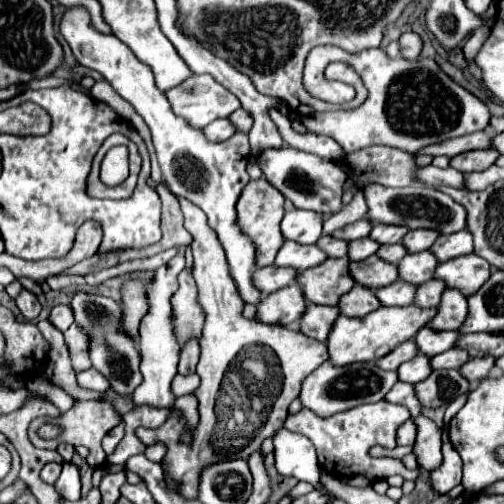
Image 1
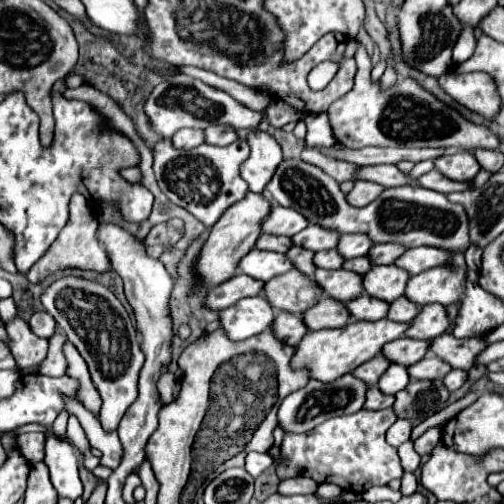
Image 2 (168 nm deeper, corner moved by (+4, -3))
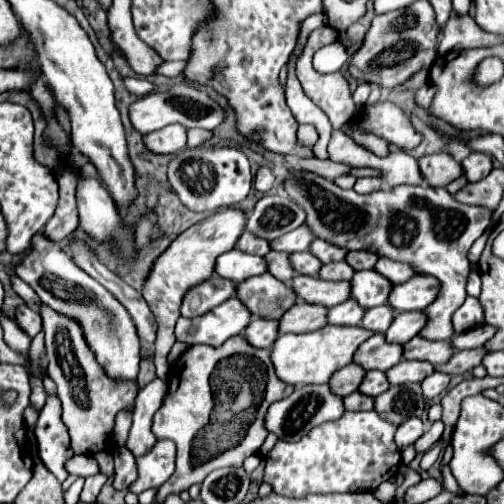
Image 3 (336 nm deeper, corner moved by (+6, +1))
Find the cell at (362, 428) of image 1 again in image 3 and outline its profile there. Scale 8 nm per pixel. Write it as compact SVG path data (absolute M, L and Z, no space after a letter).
M345 412L339 420L315 426L297 442L279 440L265 456L265 482L289 498L305 494L371 492L399 472L401 452L393 442L395 428L377 412Z

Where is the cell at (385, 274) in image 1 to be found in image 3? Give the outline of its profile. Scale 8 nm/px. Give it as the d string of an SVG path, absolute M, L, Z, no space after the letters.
M295 274L293 276L293 290L305 302L321 304L327 308L349 300L349 282L345 282L345 280L329 282L329 280L321 280L319 276Z

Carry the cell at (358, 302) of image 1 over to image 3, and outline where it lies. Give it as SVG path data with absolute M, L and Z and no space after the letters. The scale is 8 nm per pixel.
M295 302L279 320L279 332L293 332L293 334L301 334L301 332L313 332L313 330L321 330L323 326L327 326L325 322L325 314L329 310L309 304L309 302Z

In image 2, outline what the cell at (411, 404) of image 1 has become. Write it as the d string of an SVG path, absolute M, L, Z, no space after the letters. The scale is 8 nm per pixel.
M371 386L365 394L365 410L381 410L381 408L391 408L393 406L393 396L385 396L377 386Z

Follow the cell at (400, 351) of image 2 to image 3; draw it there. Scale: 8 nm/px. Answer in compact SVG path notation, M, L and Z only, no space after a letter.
M373 334L369 340L365 340L359 346L355 354L355 362L361 364L365 370L387 372L391 366L401 362L401 350L403 346L387 344L383 334Z

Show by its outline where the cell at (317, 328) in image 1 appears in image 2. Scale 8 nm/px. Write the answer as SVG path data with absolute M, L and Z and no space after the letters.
M277 312L271 324L271 330L275 338L279 338L281 342L287 342L289 346L297 346L299 338L303 338L303 334L307 332L307 326L303 326L303 320L295 314Z

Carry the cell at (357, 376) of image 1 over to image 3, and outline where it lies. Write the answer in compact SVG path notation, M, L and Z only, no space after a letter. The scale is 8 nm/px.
M313 384L313 386L297 386L293 390L291 396L277 400L269 406L267 416L265 416L265 426L269 432L277 434L279 440L289 440L289 442L297 442L301 436L305 436L313 426L319 426L323 422L329 420L337 420L341 418L341 414L345 412L345 404L343 398L333 394L329 384Z

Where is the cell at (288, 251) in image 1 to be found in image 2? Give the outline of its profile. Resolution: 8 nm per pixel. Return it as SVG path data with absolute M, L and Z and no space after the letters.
M251 250L249 254L245 254L237 266L237 270L241 274L247 274L255 280L267 280L273 278L275 274L285 274L289 272L293 266L291 262L287 262L287 258L283 258L283 254L275 254L275 252L263 252L263 250Z

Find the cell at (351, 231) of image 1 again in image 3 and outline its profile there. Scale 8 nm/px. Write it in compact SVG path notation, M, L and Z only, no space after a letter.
M299 226L297 230L291 230L289 234L283 234L281 238L275 238L271 242L271 248L273 250L279 250L279 252L301 252L301 250L309 250L311 242L313 242L315 234L309 230L309 226Z

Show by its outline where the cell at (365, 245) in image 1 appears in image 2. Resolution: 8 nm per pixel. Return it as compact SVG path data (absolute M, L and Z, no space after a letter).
M325 250L325 252L317 252L313 256L313 264L317 268L325 268L325 270L337 270L343 264L343 258L339 258L339 254L335 254L335 250Z

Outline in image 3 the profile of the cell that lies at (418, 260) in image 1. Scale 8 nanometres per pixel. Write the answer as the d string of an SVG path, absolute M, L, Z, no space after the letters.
M359 270L351 280L351 298L363 308L375 308L387 302L393 284L377 270Z

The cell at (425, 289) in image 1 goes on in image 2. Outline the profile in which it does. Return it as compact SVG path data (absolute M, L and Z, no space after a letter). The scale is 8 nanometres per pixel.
M405 296L397 298L395 302L389 304L389 312L387 312L387 320L393 320L393 322L411 322L417 314L417 306L413 302L407 302Z

